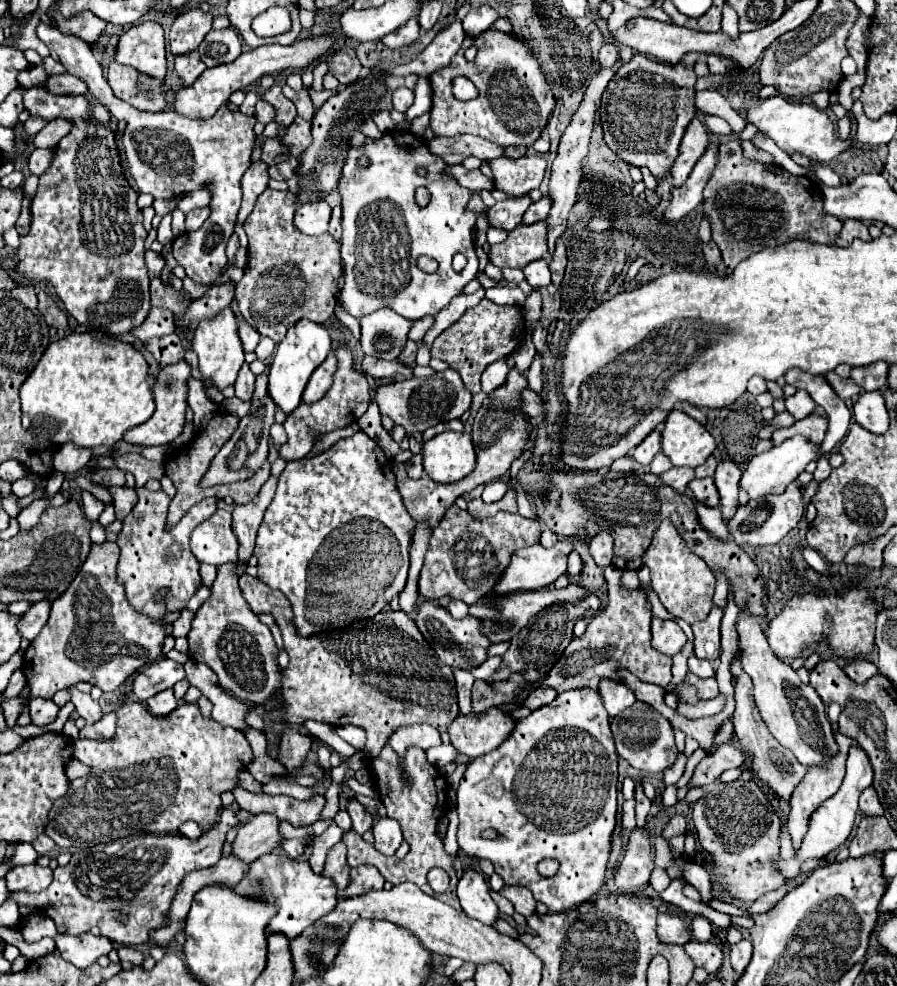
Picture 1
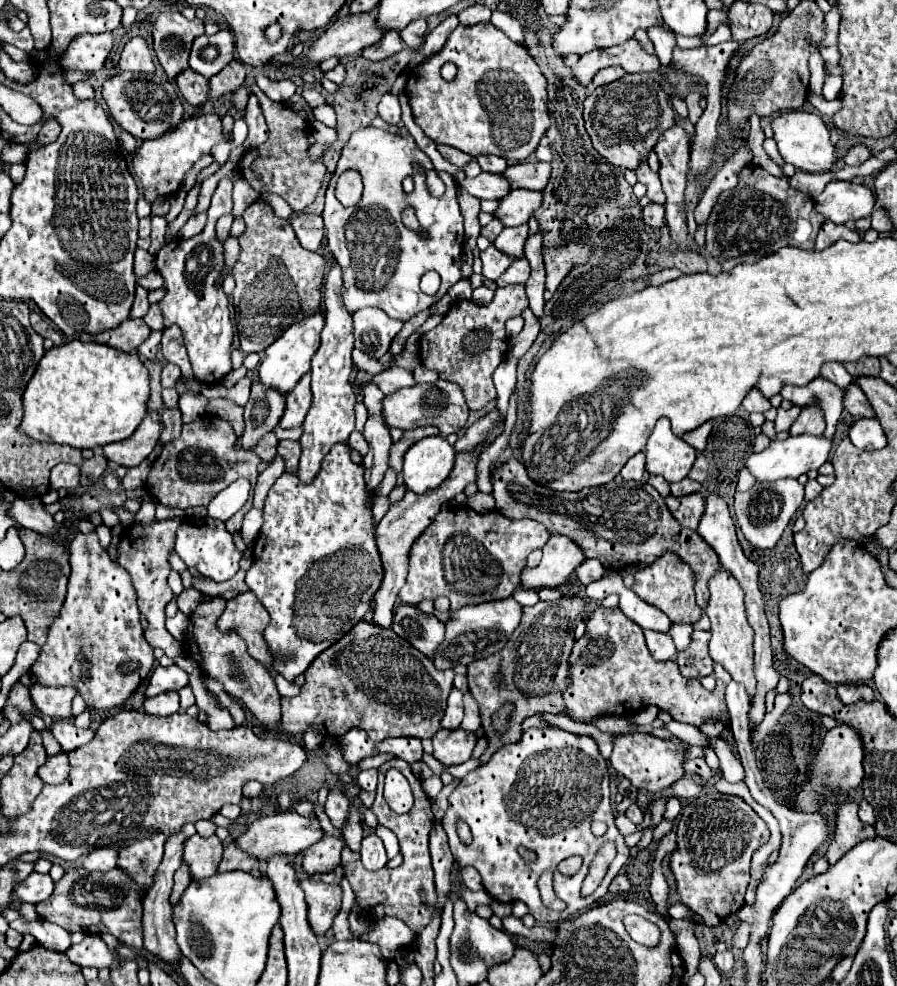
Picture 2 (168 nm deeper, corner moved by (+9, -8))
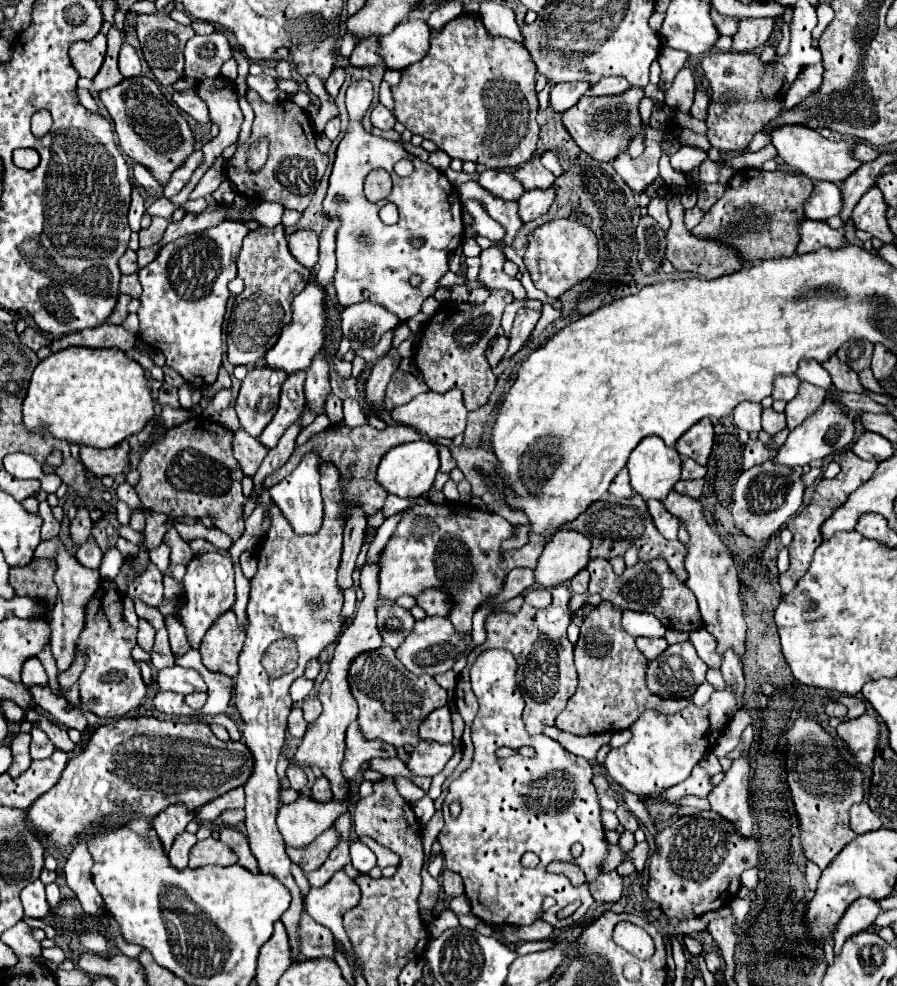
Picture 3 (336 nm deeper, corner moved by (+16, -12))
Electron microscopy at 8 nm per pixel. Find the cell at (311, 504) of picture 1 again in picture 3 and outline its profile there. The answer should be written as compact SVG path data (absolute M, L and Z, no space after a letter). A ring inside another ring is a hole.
M332 461L322 463L322 497L324 497L324 521L318 533L298 535L294 533L288 519L276 503L270 503L270 529L264 541L258 545L258 571L250 579L250 601L248 601L248 631L246 645L240 653L240 673L236 679L236 705L244 719L242 741L248 743L256 759L252 779L244 785L246 789L246 831L250 849L260 865L262 873L280 879L290 895L290 909L282 915L282 923L288 931L292 963L300 963L300 917L304 901L298 885L290 873L290 859L286 855L284 841L276 827L276 811L280 807L276 763L286 735L286 719L292 709L290 685L304 675L306 665L318 659L320 653L332 645L344 623L342 605L344 589L338 587L338 569L342 557L342 531L344 531L344 487L342 475Z

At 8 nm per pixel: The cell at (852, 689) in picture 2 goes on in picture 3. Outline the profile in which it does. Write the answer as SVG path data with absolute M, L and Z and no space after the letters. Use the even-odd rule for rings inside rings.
M840 695L836 701L848 707L848 719L856 719L856 717L864 715L864 709L866 709L866 707L864 707L864 701L862 701L860 697L852 697L852 695Z

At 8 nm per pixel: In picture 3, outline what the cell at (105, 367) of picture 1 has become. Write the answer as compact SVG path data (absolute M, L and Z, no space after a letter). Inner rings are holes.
M70 347L52 353L32 373L24 399L24 427L30 433L50 433L56 439L110 449L138 433L156 415L156 401L144 369L120 349Z

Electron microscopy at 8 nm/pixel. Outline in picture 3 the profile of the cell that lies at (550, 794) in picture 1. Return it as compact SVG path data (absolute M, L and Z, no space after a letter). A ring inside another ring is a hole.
M490 649L490 651L480 653L480 657L476 659L476 663L470 669L472 691L476 693L478 703L480 703L480 711L472 723L472 741L474 741L476 751L474 751L474 761L472 761L470 769L466 769L456 781L452 781L452 785L448 789L448 795L442 805L446 825L440 831L438 841L442 845L442 857L444 857L446 869L456 871L464 879L466 895L470 899L472 913L476 917L480 917L488 925L518 925L518 927L530 925L538 917L542 917L554 929L564 929L568 925L578 923L586 915L590 905L594 903L594 899L590 895L590 883L602 873L602 863L608 855L608 841L606 841L604 827L600 821L602 809L600 809L596 787L592 783L594 773L592 773L590 763L584 757L578 757L578 755L566 751L558 741L552 741L546 735L528 735L524 731L524 723L522 723L524 699L522 699L520 691L516 689L514 671L516 671L516 659L510 651L504 651L504 649ZM522 745L534 747L536 755L534 757L512 755L508 759L500 759L496 755L498 747L516 749ZM560 773L564 775L562 781L550 781L552 775L560 775ZM452 801L458 801L462 807L462 813L456 819L450 817L450 813L448 813L448 805ZM574 843L580 843L584 847L584 853L578 859L574 859L570 855L570 847ZM526 851L532 851L540 857L538 867L526 869L520 865L520 857ZM552 861L564 861L564 863L578 865L586 875L586 883L574 887L570 883L570 879L564 875L546 875L546 865ZM546 897L554 897L556 903L548 911L542 911L540 905ZM576 899L582 901L582 907L574 915L570 915L564 923L558 923L556 913Z

